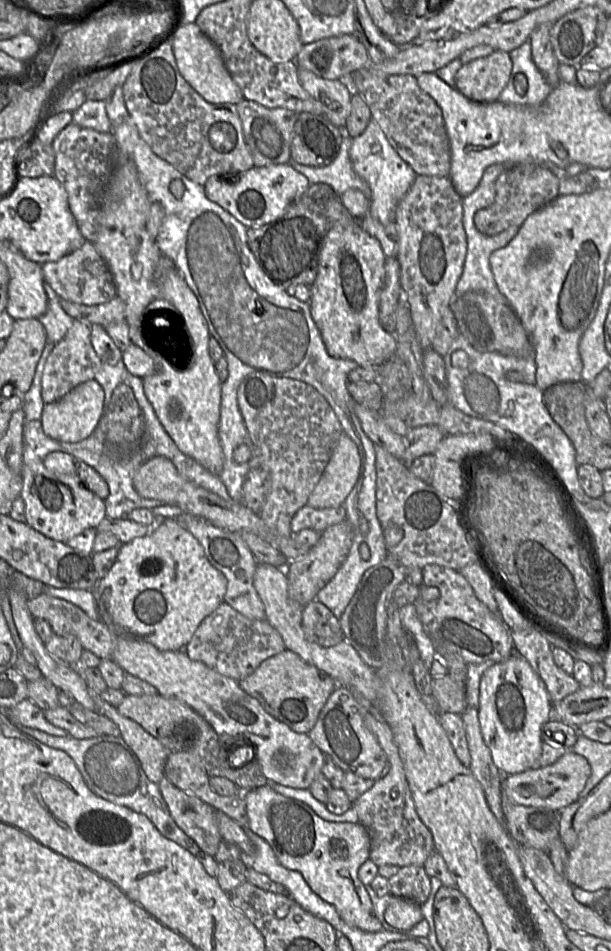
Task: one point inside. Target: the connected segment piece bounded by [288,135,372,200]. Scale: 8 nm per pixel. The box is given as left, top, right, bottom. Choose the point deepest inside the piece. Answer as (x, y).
(339, 174)

